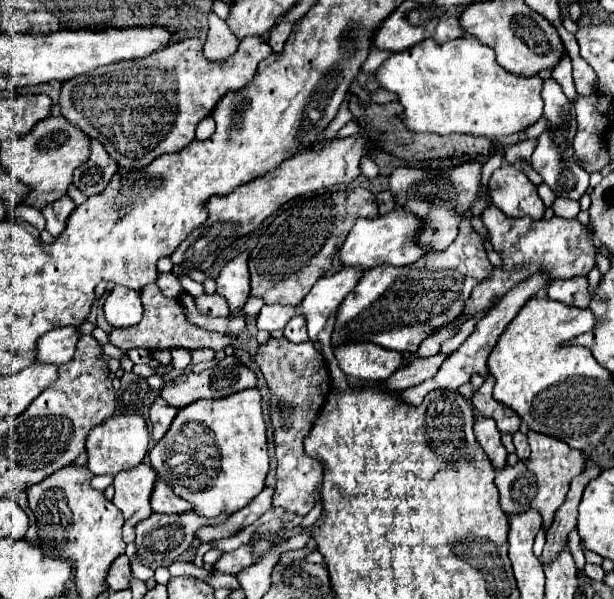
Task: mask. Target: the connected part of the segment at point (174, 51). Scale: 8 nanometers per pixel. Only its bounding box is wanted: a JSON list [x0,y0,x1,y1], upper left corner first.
[59,35,271,171]

